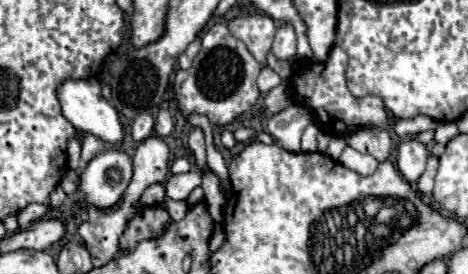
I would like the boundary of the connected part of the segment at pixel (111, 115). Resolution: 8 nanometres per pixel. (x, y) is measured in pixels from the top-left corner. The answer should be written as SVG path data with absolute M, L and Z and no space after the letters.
M95 77L91 79L65 79L59 87L57 87L57 99L61 103L61 111L65 115L65 119L77 129L77 131L87 131L93 133L95 137L107 141L107 143L121 143L123 139L123 129L121 129L121 121L117 111L111 107L111 103L107 99L103 99L101 95L101 85Z

